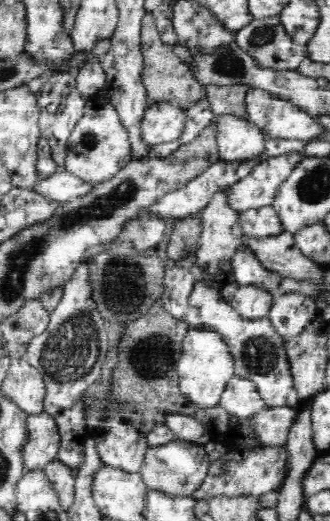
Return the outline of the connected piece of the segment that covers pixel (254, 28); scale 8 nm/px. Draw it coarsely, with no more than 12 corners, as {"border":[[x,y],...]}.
{"border":[[279,16],[251,20],[236,42],[277,70],[298,70],[305,46]]}

